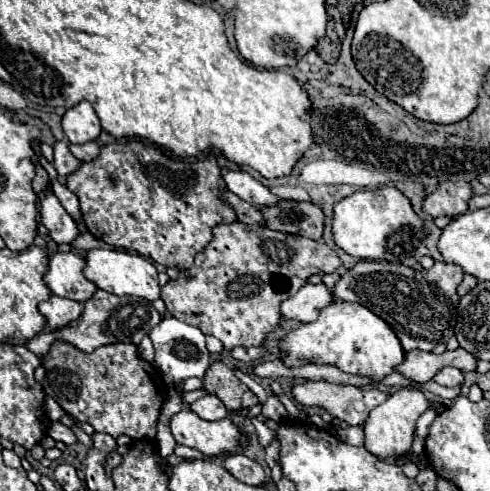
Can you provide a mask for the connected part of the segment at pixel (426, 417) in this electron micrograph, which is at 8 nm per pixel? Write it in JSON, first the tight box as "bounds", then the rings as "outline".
{"bounds":[415,409,437,438],"outline":[[[428,409],[424,412],[417,421],[415,437],[426,438],[428,435],[429,427],[435,419],[437,413],[434,409]]]}

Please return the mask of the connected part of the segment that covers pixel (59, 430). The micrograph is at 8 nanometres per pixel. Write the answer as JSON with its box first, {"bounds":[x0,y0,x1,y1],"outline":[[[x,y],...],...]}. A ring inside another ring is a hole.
{"bounds":[47,422,77,444],"outline":[[[51,422],[47,434],[49,434],[53,440],[63,442],[63,444],[75,444],[75,442],[77,442],[77,438],[73,436],[73,432],[71,432],[65,424],[61,424],[61,422]]]}

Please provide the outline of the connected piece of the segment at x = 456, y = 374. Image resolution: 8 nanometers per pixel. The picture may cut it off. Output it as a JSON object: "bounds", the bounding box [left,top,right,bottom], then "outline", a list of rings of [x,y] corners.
{"bounds":[435,368,463,386],"outline":[[[443,368],[437,376],[435,376],[435,382],[441,384],[441,386],[461,386],[463,384],[463,372],[457,370],[457,368]]]}

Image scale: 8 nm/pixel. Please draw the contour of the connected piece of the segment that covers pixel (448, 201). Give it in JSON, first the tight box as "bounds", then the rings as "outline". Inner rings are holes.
{"bounds":[423,180,473,218],"outline":[[[451,180],[443,182],[437,186],[435,192],[431,192],[425,202],[423,202],[423,210],[427,214],[431,214],[433,218],[439,216],[459,216],[463,212],[467,212],[469,200],[473,198],[473,190],[469,184],[455,184]]]}

